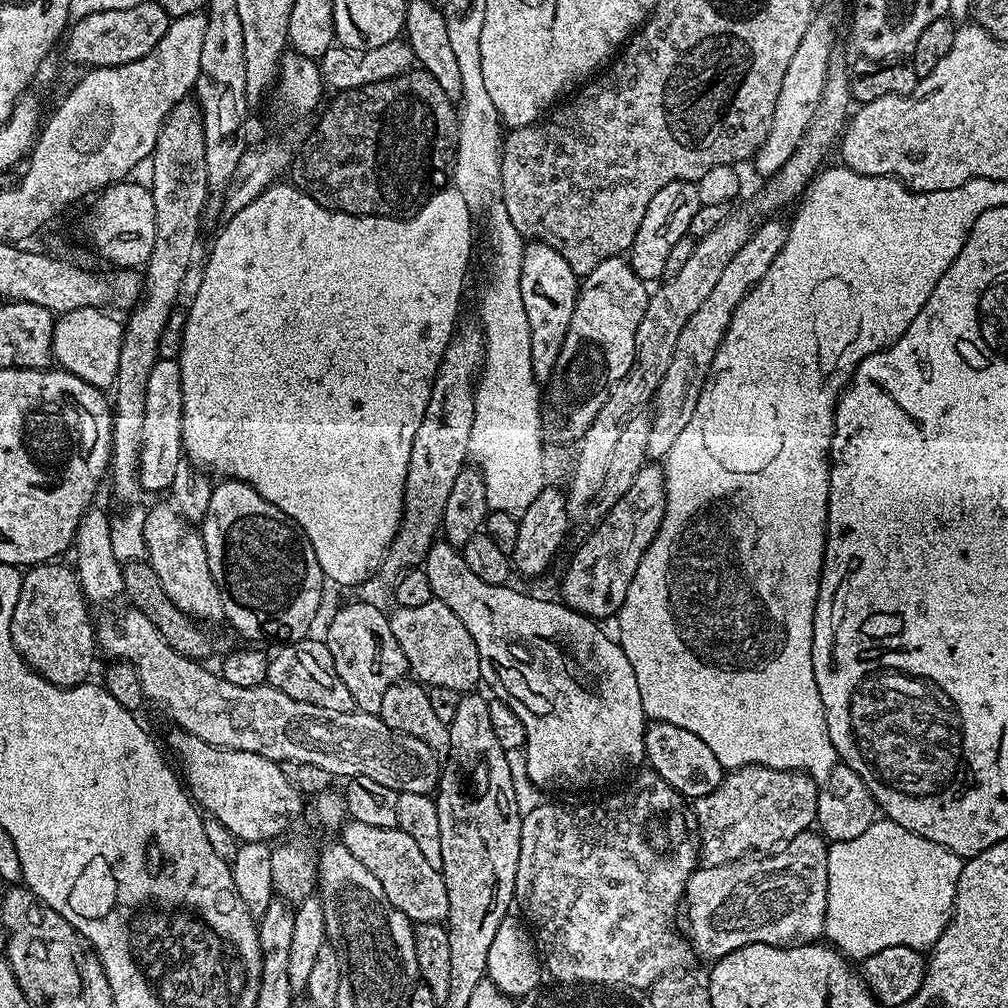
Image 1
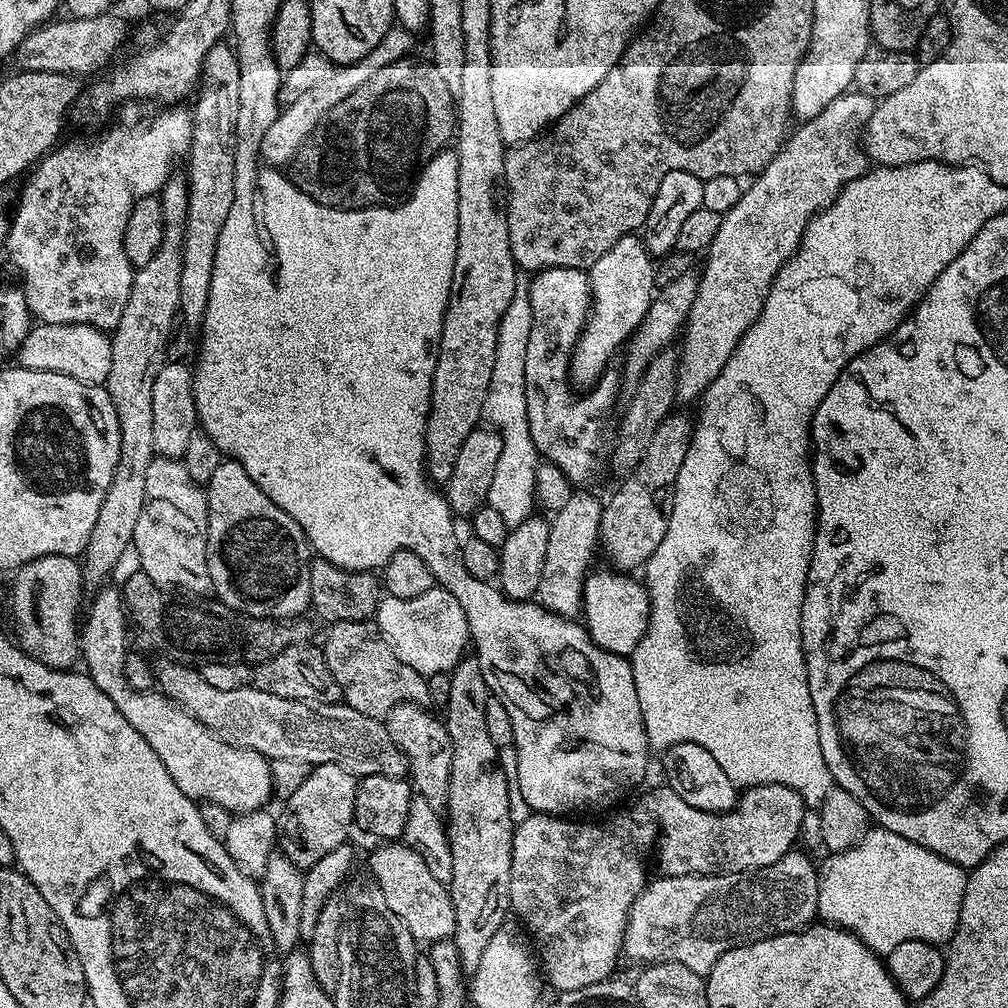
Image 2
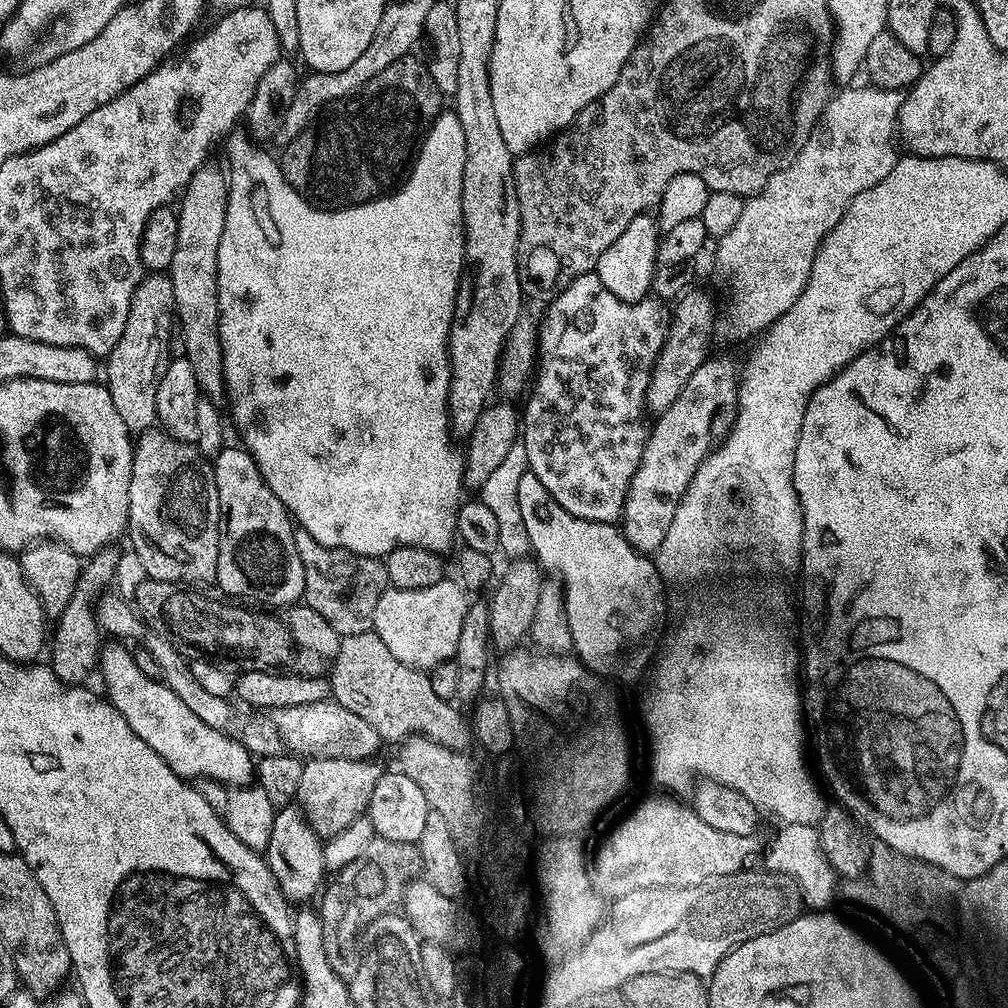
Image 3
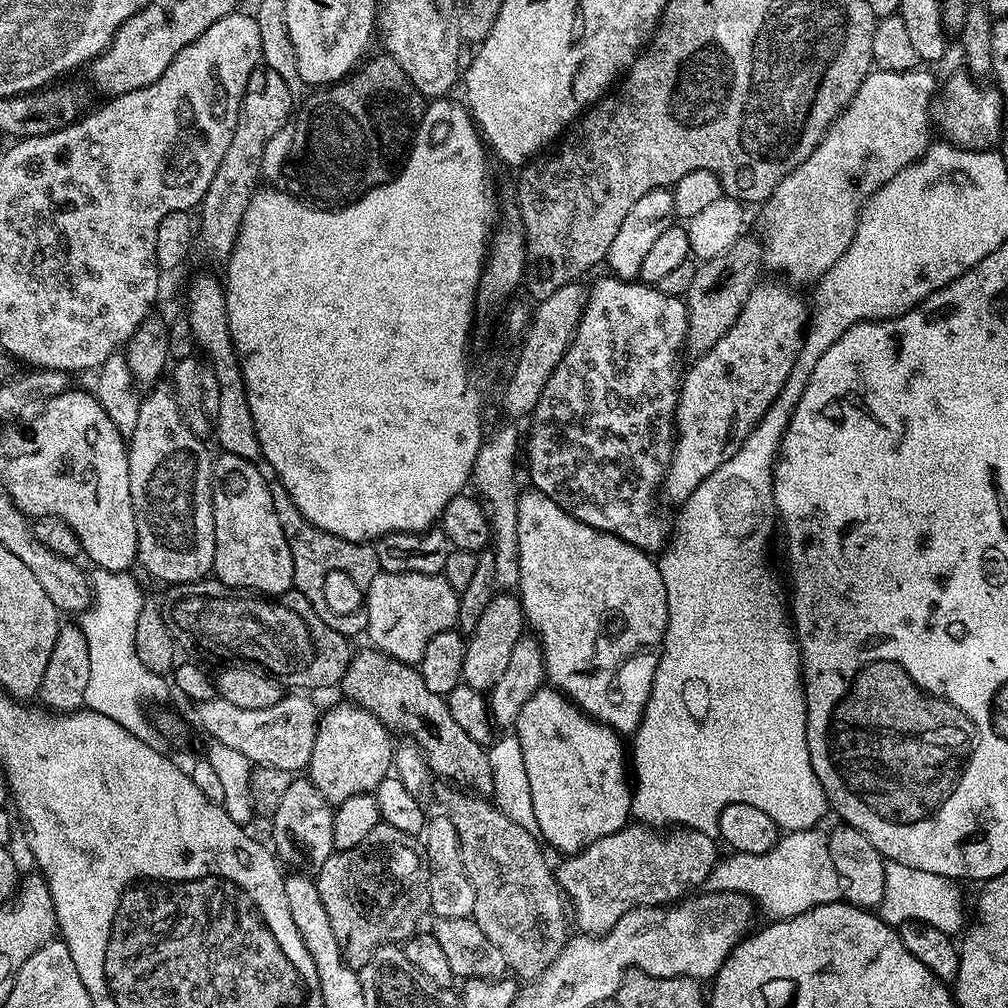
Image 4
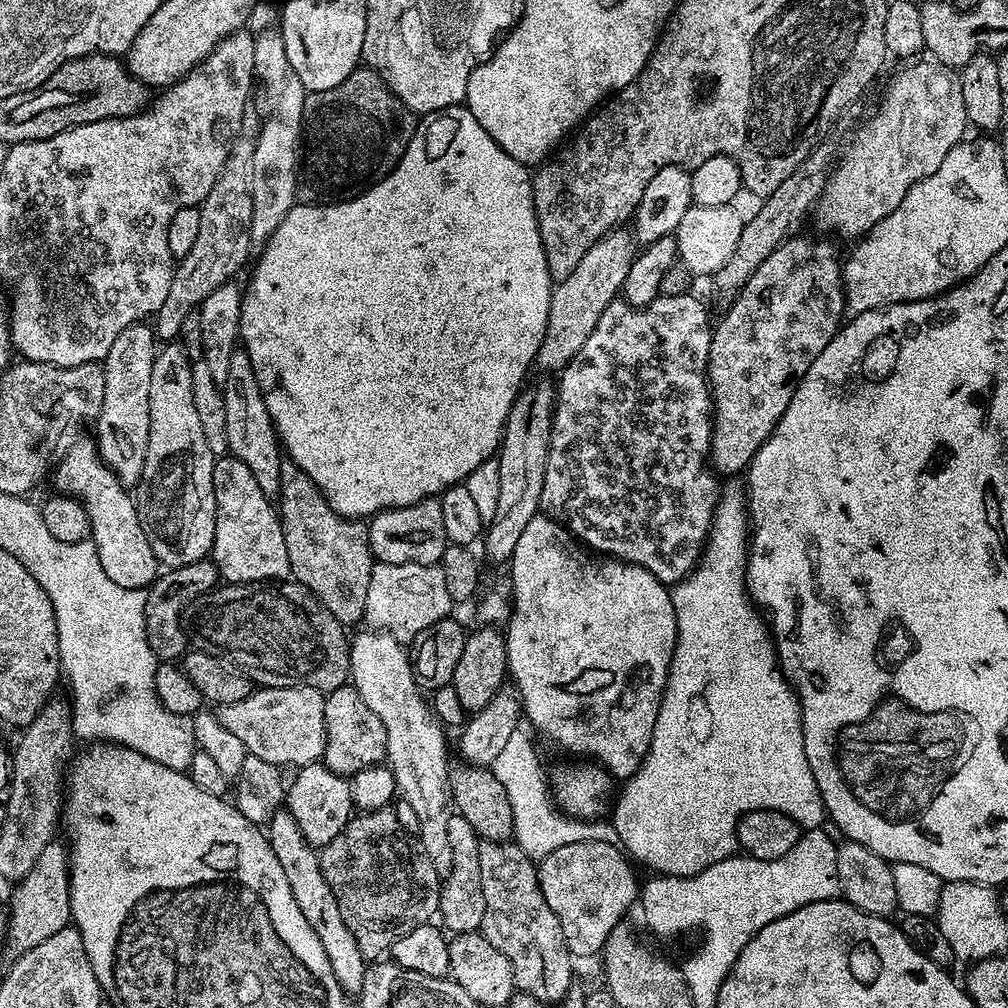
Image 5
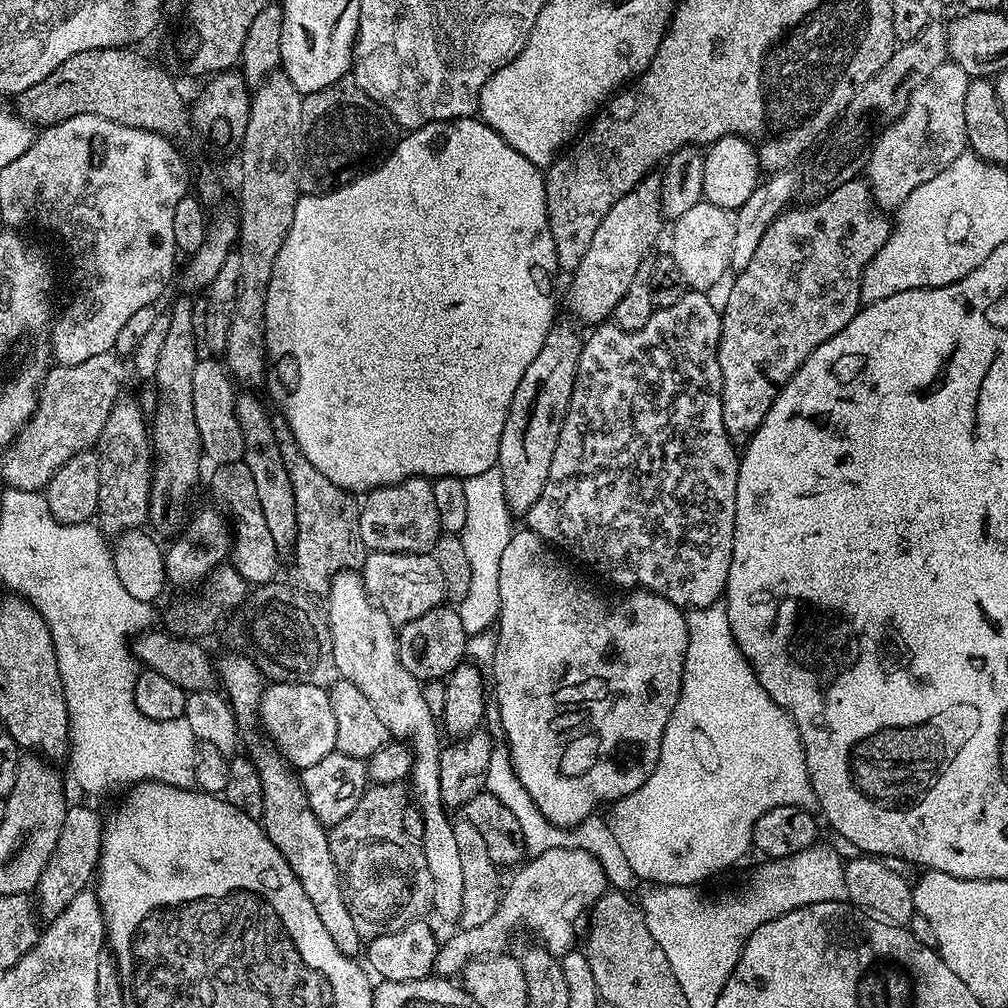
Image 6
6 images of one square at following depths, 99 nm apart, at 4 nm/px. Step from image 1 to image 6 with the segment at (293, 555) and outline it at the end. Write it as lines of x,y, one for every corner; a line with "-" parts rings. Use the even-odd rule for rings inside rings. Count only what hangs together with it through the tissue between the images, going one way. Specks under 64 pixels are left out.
239,460
233,464
221,464
215,471
216,473
212,476
212,492
225,504
223,507
230,517
231,567
236,568
238,574
242,574
242,578
247,580
249,585
259,586
273,583
277,579
278,557
272,535
266,527
266,517
263,516
262,506
258,502
258,494
254,487
254,477
250,474
250,466
246,466
243,460

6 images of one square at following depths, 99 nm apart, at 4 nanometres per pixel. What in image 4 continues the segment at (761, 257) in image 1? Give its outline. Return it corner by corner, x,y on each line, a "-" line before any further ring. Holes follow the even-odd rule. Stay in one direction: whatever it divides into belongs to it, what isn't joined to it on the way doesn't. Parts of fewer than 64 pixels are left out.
917,66
906,70
905,72
881,72
873,70
869,72
866,79
862,82
862,86
854,94
854,98
844,108
844,111
836,117
836,120
826,130
826,134
822,138
822,142
818,142
818,146
810,154
810,158
806,158
806,162
802,162
790,174
786,174
786,178
782,178
782,182
778,182
778,186
774,190
774,194
769,200
764,201
760,220
764,223
764,228
768,231
768,244
764,248
763,263
768,264
772,268
781,268
787,279
793,285
801,286
807,280
811,282
819,281
824,273
830,270
830,266
834,266
834,262
838,262
838,258
842,258
842,254
846,254
846,250
850,246
850,242
856,233
856,221
860,218
860,213
864,210
864,203
877,192
882,185
890,182
890,178
894,178
894,174
898,174
898,170
902,170
906,166
910,166
916,160
920,159
930,147
930,139
928,135
934,132
934,121
930,115
930,105
937,99
938,96
938,80
931,76
928,72
923,72
923,67

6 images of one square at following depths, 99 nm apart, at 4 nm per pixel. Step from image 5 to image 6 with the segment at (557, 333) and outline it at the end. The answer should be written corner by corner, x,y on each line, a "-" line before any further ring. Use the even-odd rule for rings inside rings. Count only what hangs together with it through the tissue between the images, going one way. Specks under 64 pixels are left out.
659,175
645,176
622,198
618,198
618,202
610,206
606,218
598,222
598,230
594,230
594,239
590,241
590,250
586,250
582,262
571,273
569,280
572,281
568,284
568,308
576,312
575,319
581,325
605,323
618,302
622,302
622,294
630,290
630,282
634,282
638,266
642,266
653,255
652,247
659,242
660,231
666,223
660,181

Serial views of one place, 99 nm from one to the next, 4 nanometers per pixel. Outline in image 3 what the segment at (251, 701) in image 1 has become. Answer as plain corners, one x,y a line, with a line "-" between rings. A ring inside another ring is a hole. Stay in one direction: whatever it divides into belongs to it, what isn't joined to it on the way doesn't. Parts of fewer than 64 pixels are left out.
331,698
306,706
277,708
274,712
274,721
283,747
301,758
326,756
366,760
375,757
375,752
382,747
378,730
374,730
374,726
370,726
366,718
358,718
354,710
346,710
346,706
337,704

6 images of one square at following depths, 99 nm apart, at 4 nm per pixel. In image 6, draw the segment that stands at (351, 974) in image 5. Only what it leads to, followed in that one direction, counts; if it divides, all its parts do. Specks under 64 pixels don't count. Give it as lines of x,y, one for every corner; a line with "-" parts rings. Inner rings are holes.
263,743
253,746
250,758
258,770
258,776
262,778
264,833
270,838
270,842
274,842
274,846
278,846
282,858
286,858
290,870
294,870
298,882
302,882
302,890
306,890
306,898
310,898
318,918
322,918
322,926
326,926
330,938
334,938
334,946
338,946
342,954
359,957
362,941
354,926
354,918
350,918
348,899
344,897
342,877
334,862
334,854
330,854
328,828
310,808
306,790
292,765
275,746

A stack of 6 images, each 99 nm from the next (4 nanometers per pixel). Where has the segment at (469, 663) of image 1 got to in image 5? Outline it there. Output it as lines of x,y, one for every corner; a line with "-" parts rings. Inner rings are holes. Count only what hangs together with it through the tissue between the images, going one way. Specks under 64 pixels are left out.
377,563
373,567
370,574
370,586
366,590
366,606
364,607
364,620
367,623
372,623
369,625
373,629
383,630
401,642
412,642
430,626
434,626
434,622
449,619
451,612
448,611
451,608
454,608
454,602
446,590
446,578
439,566
434,564
418,566
417,564

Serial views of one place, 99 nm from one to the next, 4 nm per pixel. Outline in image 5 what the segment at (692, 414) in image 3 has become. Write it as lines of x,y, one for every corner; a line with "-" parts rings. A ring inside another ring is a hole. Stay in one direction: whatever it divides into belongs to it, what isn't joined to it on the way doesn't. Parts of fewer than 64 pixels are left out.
789,238
783,244
777,246
774,254
750,274
750,278
736,293
732,304
728,308
728,313
721,318
712,330
712,341
710,342
710,358
708,359
708,386
712,390
712,450
710,453
711,463
715,469
728,476
736,476
747,469
749,462
754,458
756,451
770,438
770,434
776,429
776,423
786,414
786,406
790,406
792,389
800,382
800,378
810,370
814,358
826,350
826,346
836,337
837,332
842,327
842,321
846,316
844,306
844,273
842,271
842,256
836,253
836,248
828,240
796,240
800,238

